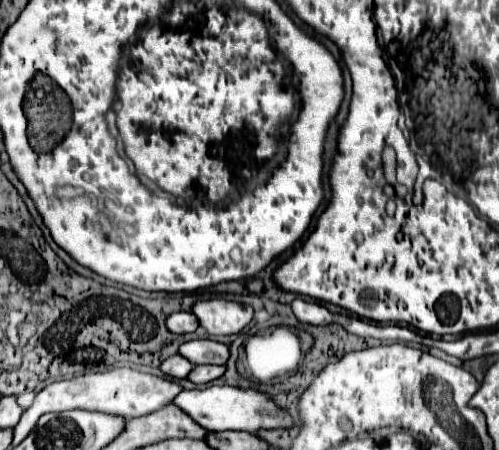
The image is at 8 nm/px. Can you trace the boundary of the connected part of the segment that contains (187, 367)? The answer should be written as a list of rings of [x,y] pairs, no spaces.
[[[176,354],[176,356],[166,358],[160,364],[160,370],[162,370],[162,374],[172,376],[172,378],[186,378],[186,374],[192,370],[192,364],[186,362],[186,358],[182,358],[182,356]]]

